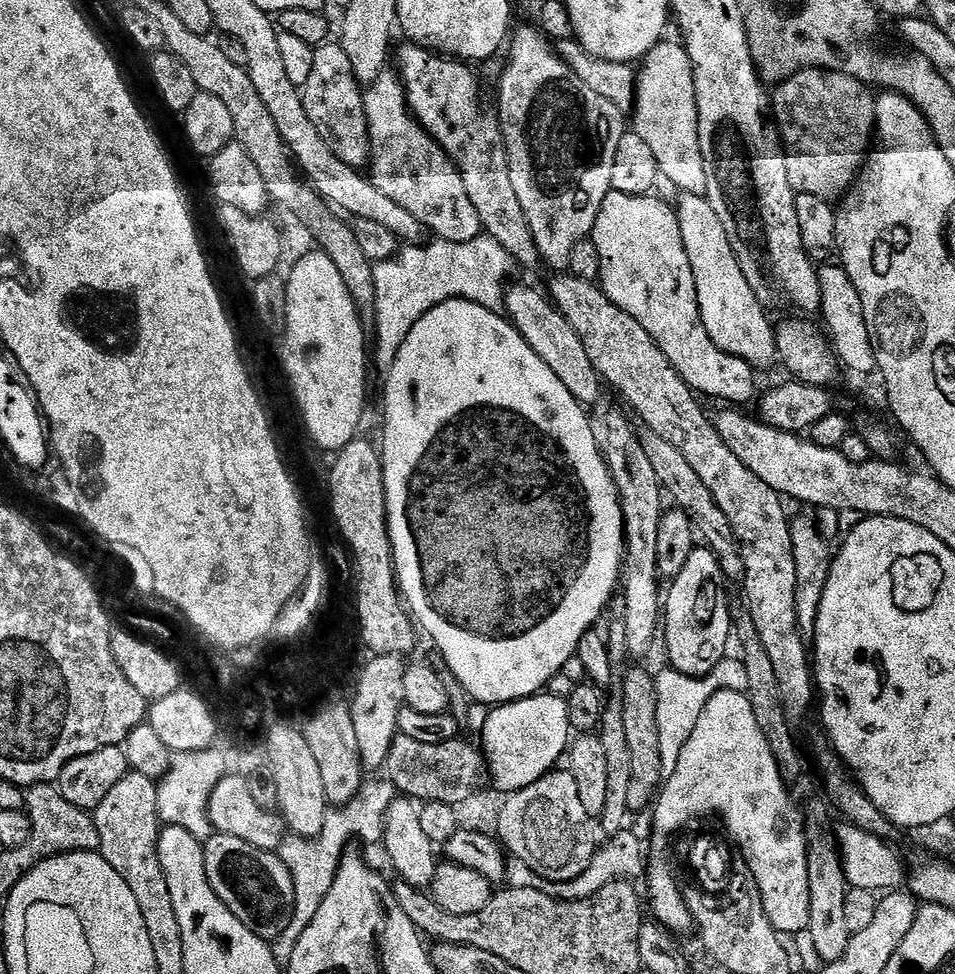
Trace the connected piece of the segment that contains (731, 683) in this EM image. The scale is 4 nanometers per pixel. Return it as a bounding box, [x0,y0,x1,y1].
[654,658,747,778]

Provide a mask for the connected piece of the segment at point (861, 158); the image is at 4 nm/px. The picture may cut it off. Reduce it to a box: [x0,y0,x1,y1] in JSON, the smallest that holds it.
[770,68,876,201]

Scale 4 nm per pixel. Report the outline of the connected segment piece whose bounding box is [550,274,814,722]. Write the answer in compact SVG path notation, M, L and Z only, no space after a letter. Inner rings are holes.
M556 274L551 277L552 292L550 299L560 312L570 322L574 334L582 338L582 346L586 346L586 354L594 366L596 373L602 378L605 385L617 388L624 395L624 400L629 404L627 407L640 415L643 427L647 431L658 434L658 438L666 438L674 450L680 451L686 462L694 466L698 478L702 478L706 490L714 494L714 502L722 506L722 514L730 518L730 526L736 535L736 542L740 545L740 557L744 563L744 596L748 599L746 615L754 622L754 630L758 630L758 638L762 638L762 646L766 646L766 658L774 662L774 678L778 678L778 690L784 703L784 712L789 721L797 722L804 716L808 707L813 707L814 700L814 672L810 667L810 654L804 650L805 637L800 630L800 624L796 620L796 567L794 566L794 554L792 553L792 539L790 538L790 516L784 513L785 501L780 493L774 491L758 474L746 470L737 456L730 451L730 446L722 442L713 421L700 410L697 393L688 387L688 383L679 376L672 363L662 354L662 350L630 318L630 314L623 312L616 304L610 302L610 298L600 287L599 283L591 280L583 280L571 274Z

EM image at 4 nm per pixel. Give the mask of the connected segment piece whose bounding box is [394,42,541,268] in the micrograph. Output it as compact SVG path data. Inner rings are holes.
M404 42L394 52L394 64L398 69L400 83L404 90L404 98L408 111L416 117L425 132L436 139L444 153L451 157L456 169L462 174L462 183L466 186L466 194L470 194L470 202L474 202L474 210L478 210L480 227L511 254L517 265L525 264L532 268L541 263L538 248L534 246L534 234L530 234L530 226L526 222L526 214L522 214L522 206L518 203L518 194L514 194L514 185L510 182L510 166L504 149L504 135L500 129L500 121L484 109L480 101L480 80L471 72L465 61L449 58L443 54L433 54L419 44Z

